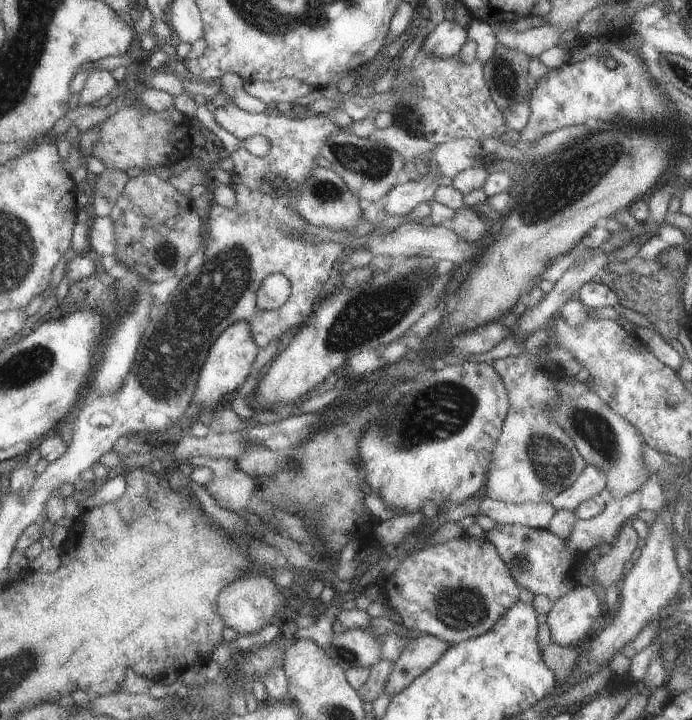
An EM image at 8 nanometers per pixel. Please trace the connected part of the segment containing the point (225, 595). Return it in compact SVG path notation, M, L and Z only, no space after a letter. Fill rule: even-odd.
M255 570L253 574L245 574L237 578L237 582L227 584L217 596L217 618L225 628L237 632L239 636L249 636L259 632L267 624L275 622L275 612L279 610L279 602L289 594L289 590L277 590L269 574Z

